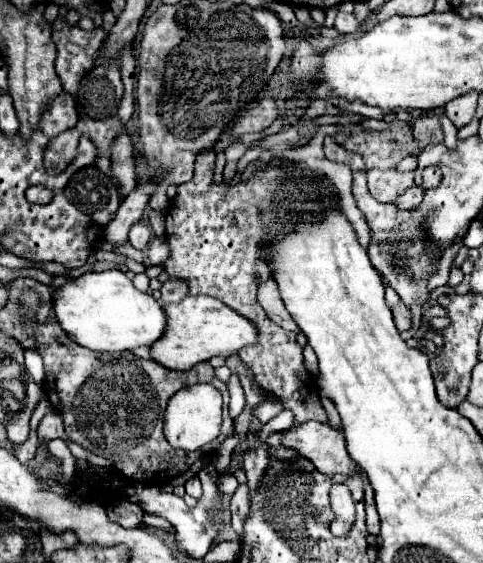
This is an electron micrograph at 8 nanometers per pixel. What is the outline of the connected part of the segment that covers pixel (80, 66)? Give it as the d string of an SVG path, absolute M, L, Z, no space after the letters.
M61 17L53 21L53 43L57 47L55 69L67 93L75 95L75 89L83 73L91 69L93 57L99 53L103 41L105 41L103 27L83 31L79 25L71 25Z

